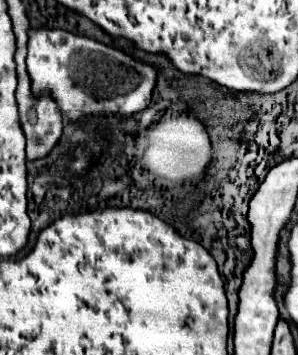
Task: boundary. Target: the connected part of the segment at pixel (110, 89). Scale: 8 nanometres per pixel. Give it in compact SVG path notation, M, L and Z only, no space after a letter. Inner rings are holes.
M62 29L32 31L26 65L34 93L50 89L62 109L62 117L70 121L78 121L88 113L138 113L148 107L158 77L158 69L154 65L134 59L110 45L78 37Z

